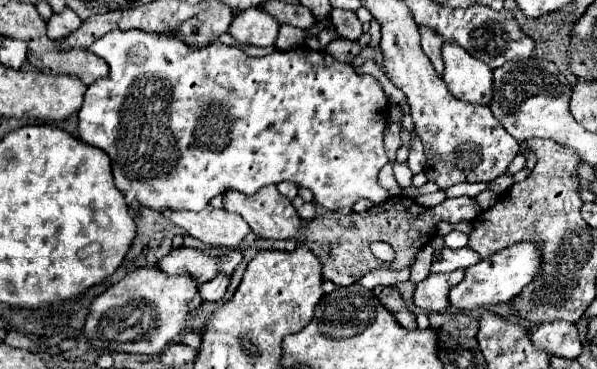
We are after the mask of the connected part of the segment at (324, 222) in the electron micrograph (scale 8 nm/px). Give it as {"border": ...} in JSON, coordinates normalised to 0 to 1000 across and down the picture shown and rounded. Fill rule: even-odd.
{"border":[[[662,531],[645,542],[642,553],[631,553],[611,575],[544,575],[541,585],[528,585],[518,596],[497,645],[497,667],[518,667],[524,688],[531,688],[541,710],[541,753],[561,764],[564,775],[585,775],[598,764],[611,737],[621,726],[682,726],[695,710],[698,678],[705,678],[722,645],[732,634],[732,607],[739,596],[749,602],[789,602],[806,564],[792,537],[772,531],[772,537],[749,537],[742,553],[729,564],[709,564],[688,537]],[[621,656],[648,656],[662,678],[658,710],[642,710],[628,699],[618,678]]]}

